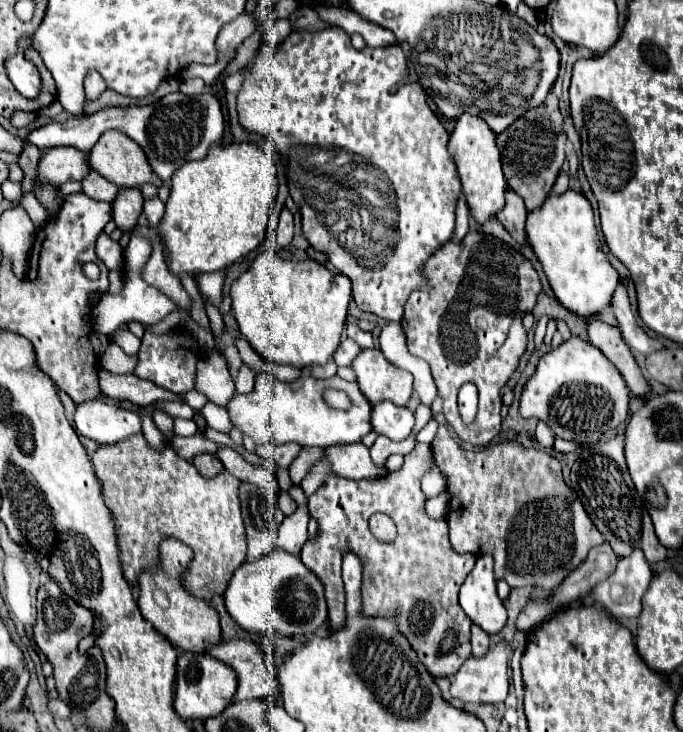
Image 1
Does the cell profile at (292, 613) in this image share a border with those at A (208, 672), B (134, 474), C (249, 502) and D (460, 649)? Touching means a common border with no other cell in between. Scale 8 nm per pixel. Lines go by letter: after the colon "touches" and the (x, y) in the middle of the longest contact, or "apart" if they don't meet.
A: apart
B: touches (231, 577)
C: touches (262, 556)
D: touches (319, 581)

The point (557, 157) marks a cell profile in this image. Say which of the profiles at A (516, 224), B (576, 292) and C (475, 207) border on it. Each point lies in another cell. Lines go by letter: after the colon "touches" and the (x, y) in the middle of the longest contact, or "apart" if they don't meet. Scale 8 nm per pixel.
A: touches (521, 198)
B: touches (541, 203)
C: touches (500, 162)

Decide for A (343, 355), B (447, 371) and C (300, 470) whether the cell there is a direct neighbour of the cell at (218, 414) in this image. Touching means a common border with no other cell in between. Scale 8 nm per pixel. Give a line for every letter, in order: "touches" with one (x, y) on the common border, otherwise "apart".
A: apart
B: apart
C: apart

